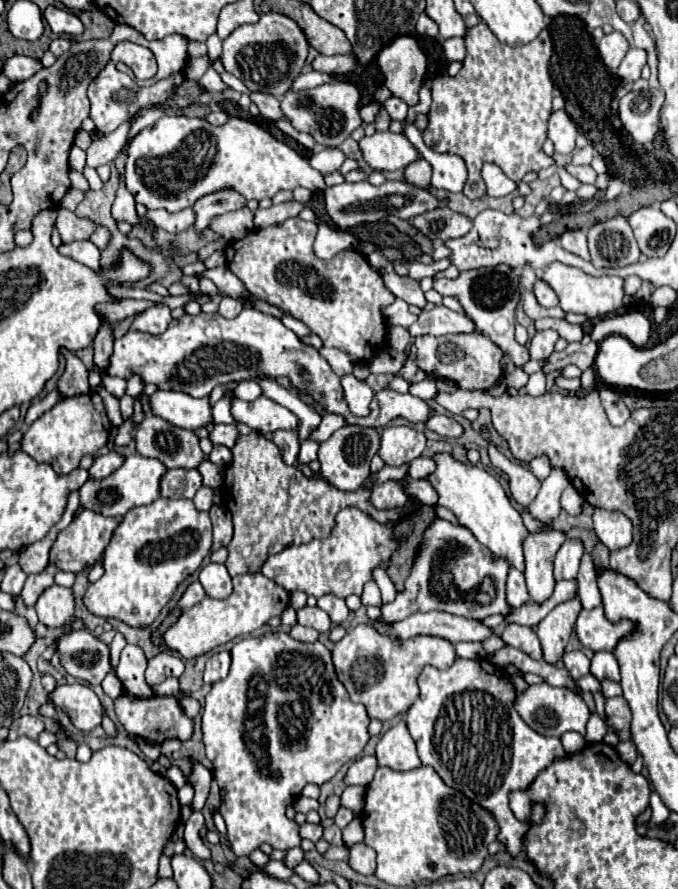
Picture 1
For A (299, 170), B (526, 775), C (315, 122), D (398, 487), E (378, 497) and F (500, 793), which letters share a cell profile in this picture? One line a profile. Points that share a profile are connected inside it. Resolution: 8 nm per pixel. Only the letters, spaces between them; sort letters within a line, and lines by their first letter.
A
B F
C
D E

